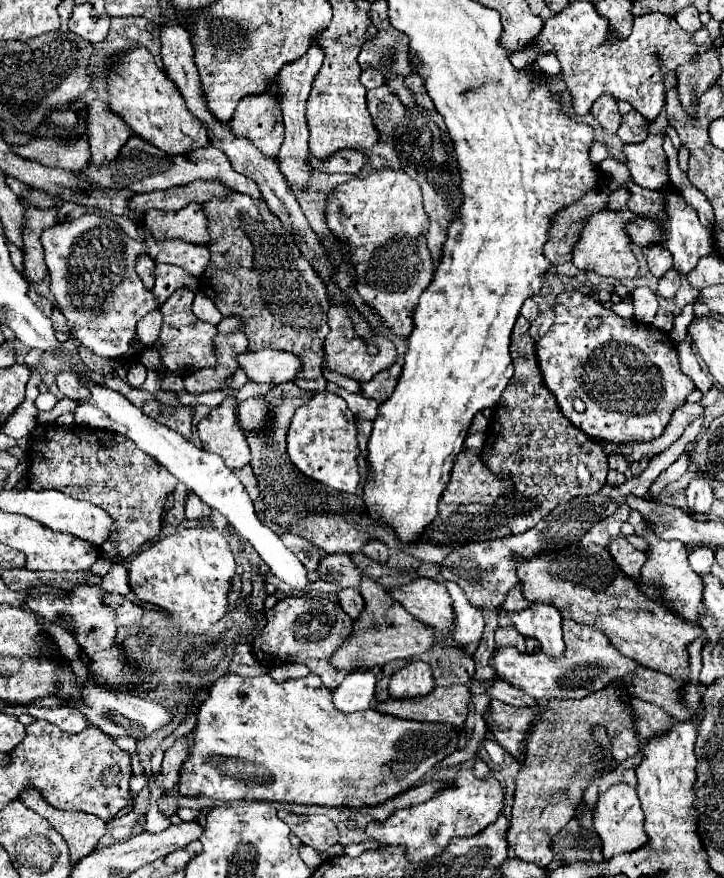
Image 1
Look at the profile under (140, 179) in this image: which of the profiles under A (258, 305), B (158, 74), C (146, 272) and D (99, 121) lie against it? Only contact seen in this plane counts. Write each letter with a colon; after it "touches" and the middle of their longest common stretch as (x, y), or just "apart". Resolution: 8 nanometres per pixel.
A: touches (246, 193)
B: touches (165, 151)
C: apart
D: touches (115, 158)

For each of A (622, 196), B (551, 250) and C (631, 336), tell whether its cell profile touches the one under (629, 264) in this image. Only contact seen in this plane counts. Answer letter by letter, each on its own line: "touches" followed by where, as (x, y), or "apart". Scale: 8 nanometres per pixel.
A: touches (615, 210)
B: touches (581, 230)
C: apart

